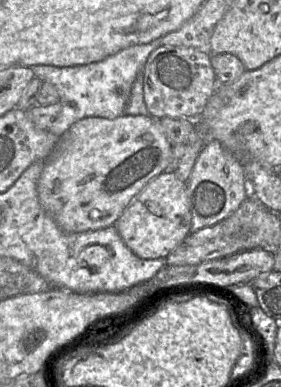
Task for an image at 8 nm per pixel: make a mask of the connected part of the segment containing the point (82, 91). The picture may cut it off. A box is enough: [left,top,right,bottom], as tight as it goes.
[29,39,161,137]

